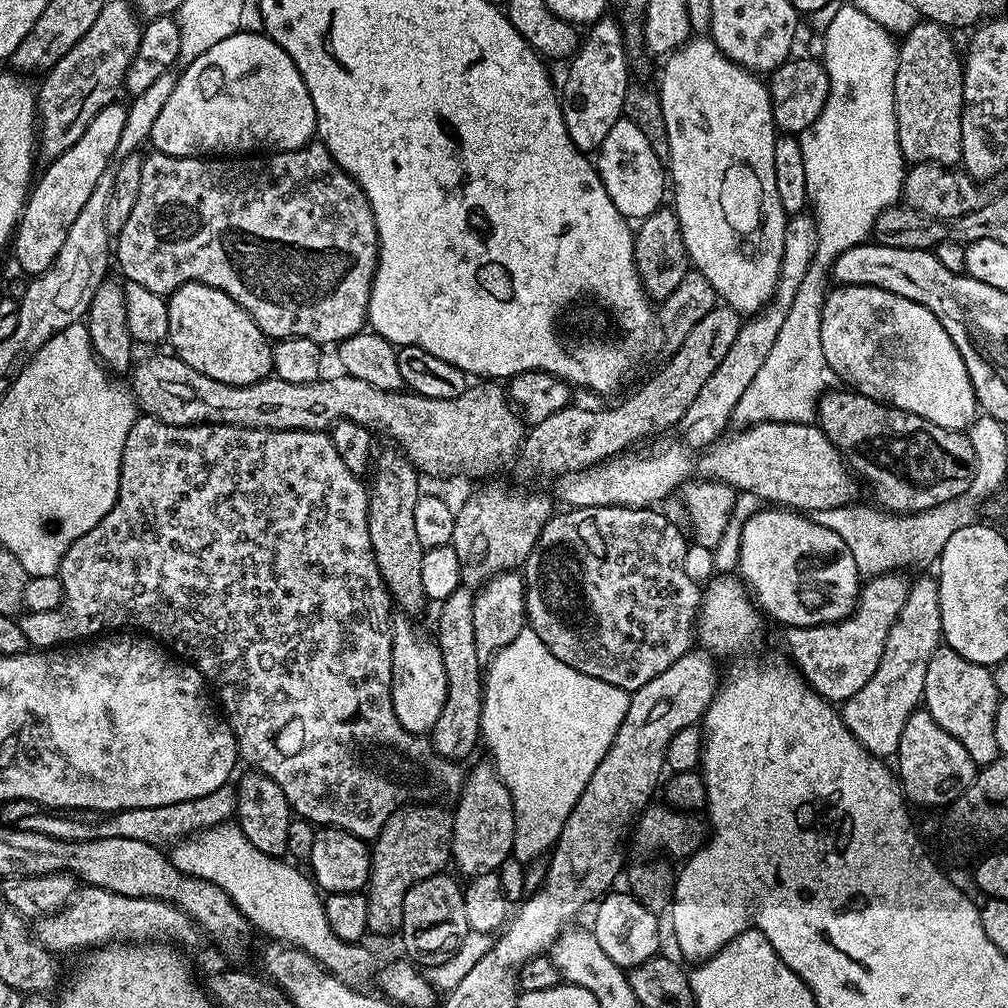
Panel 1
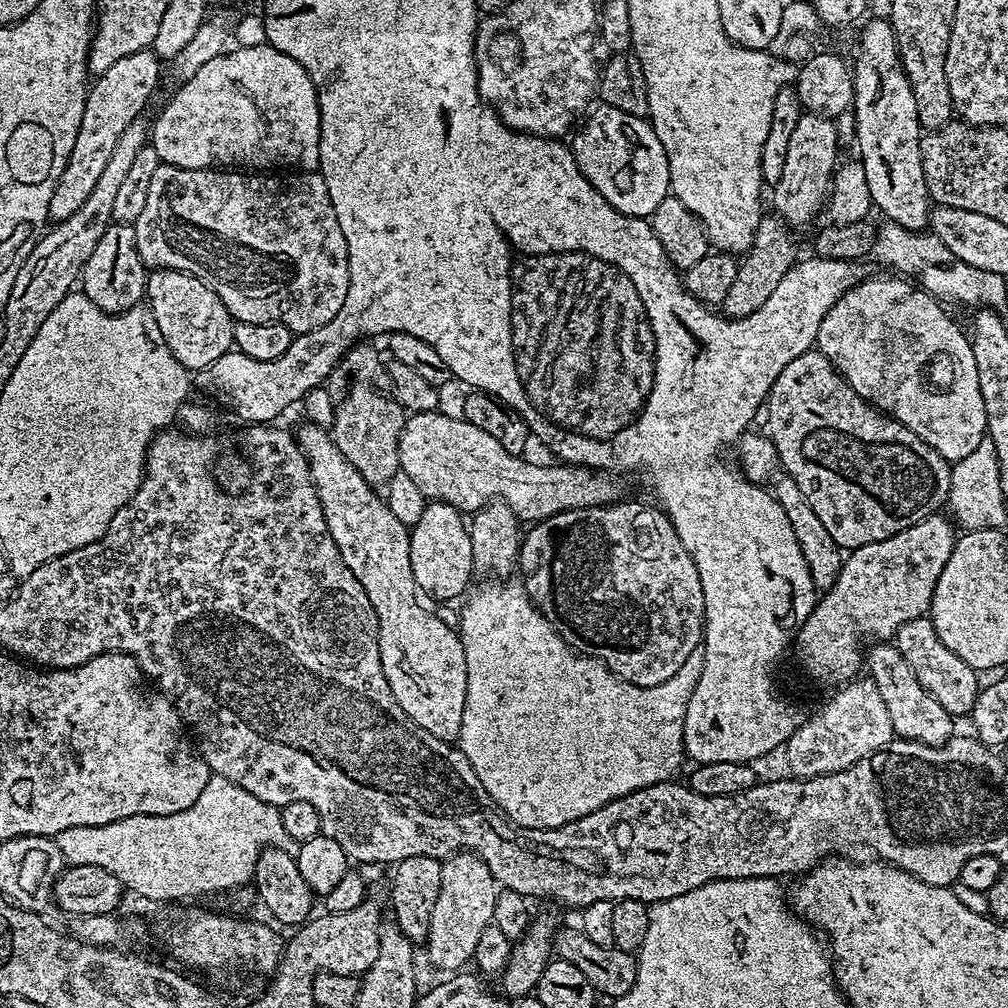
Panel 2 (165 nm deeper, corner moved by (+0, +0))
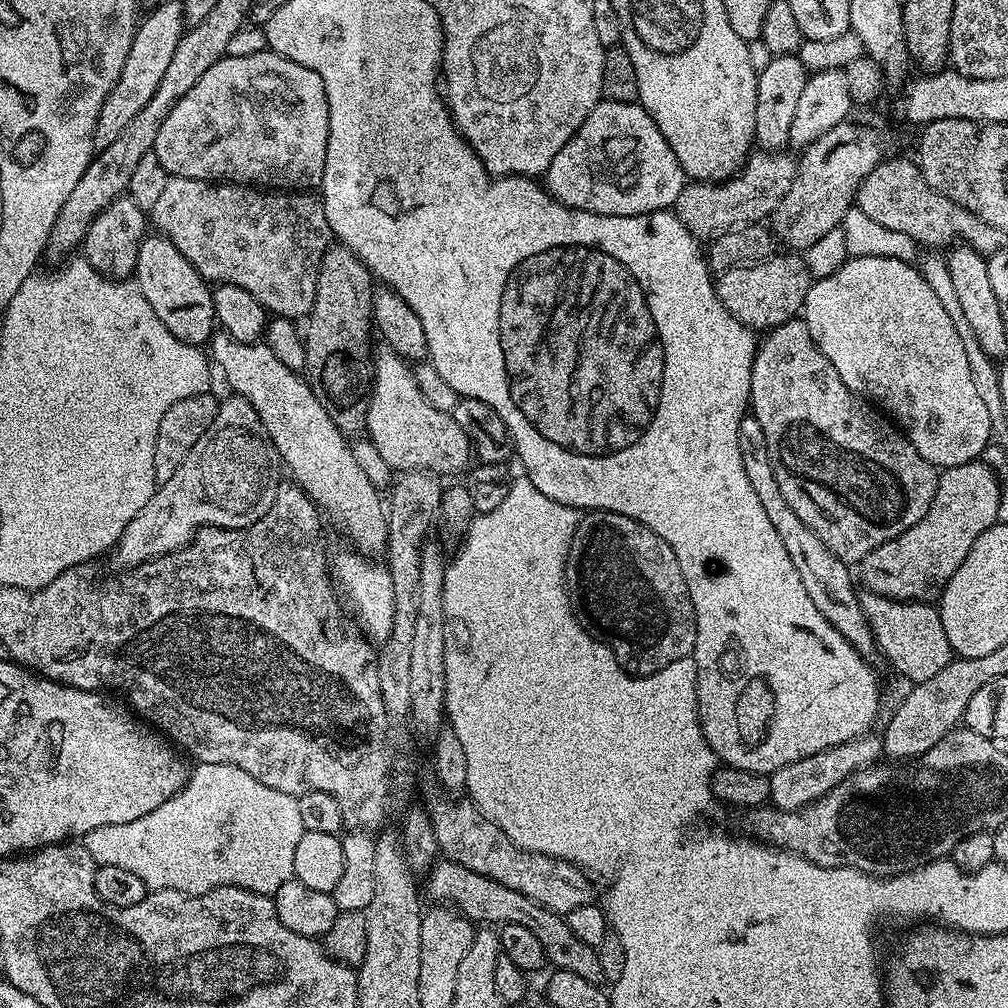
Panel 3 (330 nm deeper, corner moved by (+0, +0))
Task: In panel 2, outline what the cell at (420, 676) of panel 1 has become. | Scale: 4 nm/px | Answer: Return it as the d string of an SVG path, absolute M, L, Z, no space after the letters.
M301 424L298 443L308 458L326 526L342 554L342 562L362 582L362 590L366 590L366 598L370 598L370 606L376 611L378 654L382 658L382 674L390 682L390 694L398 698L398 706L426 734L434 734L439 740L459 741L462 710L466 710L466 650L453 625L451 628L442 617L420 605L410 564L409 525L390 514L385 497L381 493L379 496L379 491L342 458L342 450L334 446L325 429L317 424Z

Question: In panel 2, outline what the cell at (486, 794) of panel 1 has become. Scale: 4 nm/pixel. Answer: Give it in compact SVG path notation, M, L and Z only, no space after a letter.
M457 852L448 857L441 863L440 873L442 886L438 890L438 902L434 902L434 914L430 916L426 947L429 962L441 968L444 974L452 974L472 960L478 937L492 923L498 885L486 862L472 852Z

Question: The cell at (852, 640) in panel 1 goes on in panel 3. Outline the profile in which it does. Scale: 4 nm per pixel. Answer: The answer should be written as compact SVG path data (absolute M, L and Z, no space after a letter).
M974 459L939 473L930 510L910 530L890 542L882 542L858 565L858 580L867 591L891 600L932 602L954 578L954 570L966 562L966 554L986 529L998 521L1001 477L997 469Z

